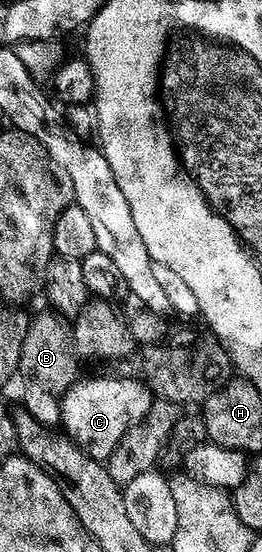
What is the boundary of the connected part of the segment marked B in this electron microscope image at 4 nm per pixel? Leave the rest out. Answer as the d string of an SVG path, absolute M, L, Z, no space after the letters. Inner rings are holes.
M54 310L31 315L28 334L24 337L24 350L20 350L18 367L21 375L30 379L30 392L24 400L24 406L41 424L57 425L62 419L62 395L74 381L79 379L79 357L74 351L74 329L71 321Z

